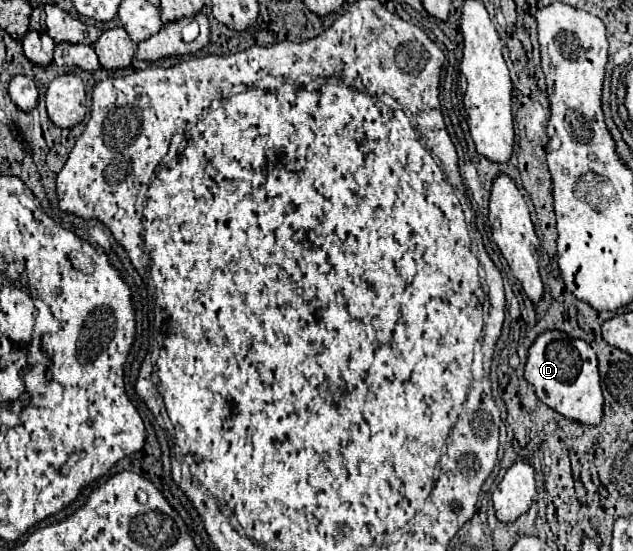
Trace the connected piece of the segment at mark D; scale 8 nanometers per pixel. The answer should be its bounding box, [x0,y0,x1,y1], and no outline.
[525,331,603,425]

